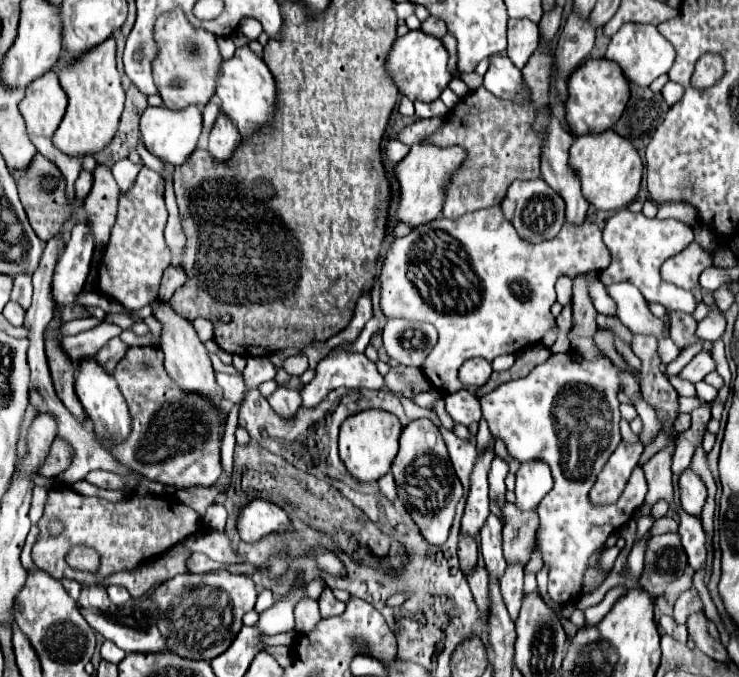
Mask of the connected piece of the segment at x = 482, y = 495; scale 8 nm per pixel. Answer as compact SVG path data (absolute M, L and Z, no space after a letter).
M493 447L477 455L477 461L471 471L471 485L469 485L469 495L465 503L465 513L461 519L461 531L477 537L481 531L481 525L485 523L485 517L489 515L489 497L487 497L487 473L491 469L495 453Z

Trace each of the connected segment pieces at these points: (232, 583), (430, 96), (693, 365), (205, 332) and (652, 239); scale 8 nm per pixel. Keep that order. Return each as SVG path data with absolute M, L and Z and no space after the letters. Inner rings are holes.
M215 571L203 575L185 573L157 585L151 591L149 599L157 603L157 627L165 637L169 651L179 653L179 657L187 659L211 661L217 655L225 653L233 643L233 637L243 627L241 617L255 607L257 589L251 577L233 575L229 571ZM229 613L231 623L227 623Z
M409 31L407 35L397 37L393 41L391 51L385 59L385 69L387 69L387 75L393 79L393 83L397 85L401 95L409 97L411 101L431 103L441 95L441 91L447 87L447 83L453 77L447 71L447 59L449 55L443 43L437 41L437 37L429 37L423 31Z
M697 353L697 355L683 367L683 371L679 373L679 377L685 379L685 381L697 383L697 381L701 381L701 379L703 379L707 373L711 373L711 371L715 371L715 361L713 361L713 357L711 357L709 353Z
M195 319L193 325L195 325L195 331L201 337L201 341L209 341L213 337L213 323L211 321L207 321L207 319Z
M621 209L607 219L603 229L603 241L611 251L611 265L599 273L599 279L605 285L623 281L631 283L641 291L645 301L659 303L667 311L684 311L692 315L697 304L694 295L677 285L663 281L659 271L663 261L681 253L693 241L691 225L677 219L647 219L643 213L631 213L629 209Z

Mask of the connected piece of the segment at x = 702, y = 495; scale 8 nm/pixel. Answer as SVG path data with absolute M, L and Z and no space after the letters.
M687 469L679 479L679 489L681 489L681 505L683 505L683 509L689 515L699 517L701 511L703 511L703 505L707 501L707 489L705 489L703 481L691 469Z

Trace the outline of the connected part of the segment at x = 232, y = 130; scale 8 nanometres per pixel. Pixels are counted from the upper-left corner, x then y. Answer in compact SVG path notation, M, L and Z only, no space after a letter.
M219 113L211 133L209 133L209 153L217 161L227 161L233 155L233 149L237 147L237 141L241 139L237 125L229 121L225 113Z

